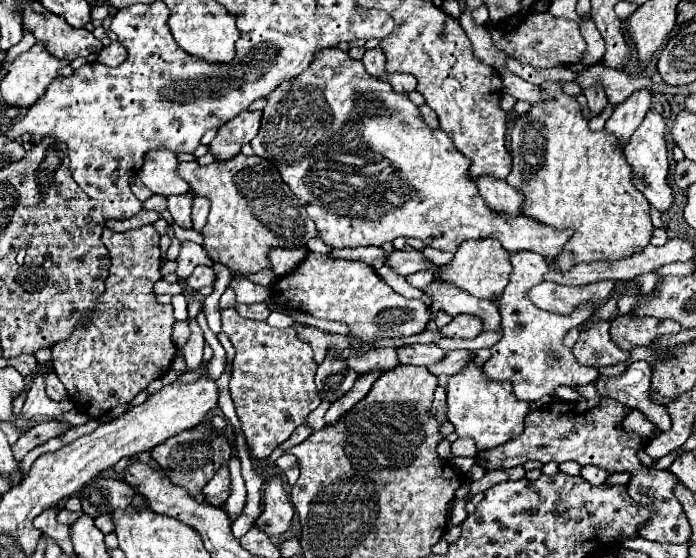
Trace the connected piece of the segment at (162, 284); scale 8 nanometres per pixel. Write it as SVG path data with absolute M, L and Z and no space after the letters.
M158 280L154 284L154 292L156 294L180 294L182 292L182 286L180 284L168 284L166 280Z

